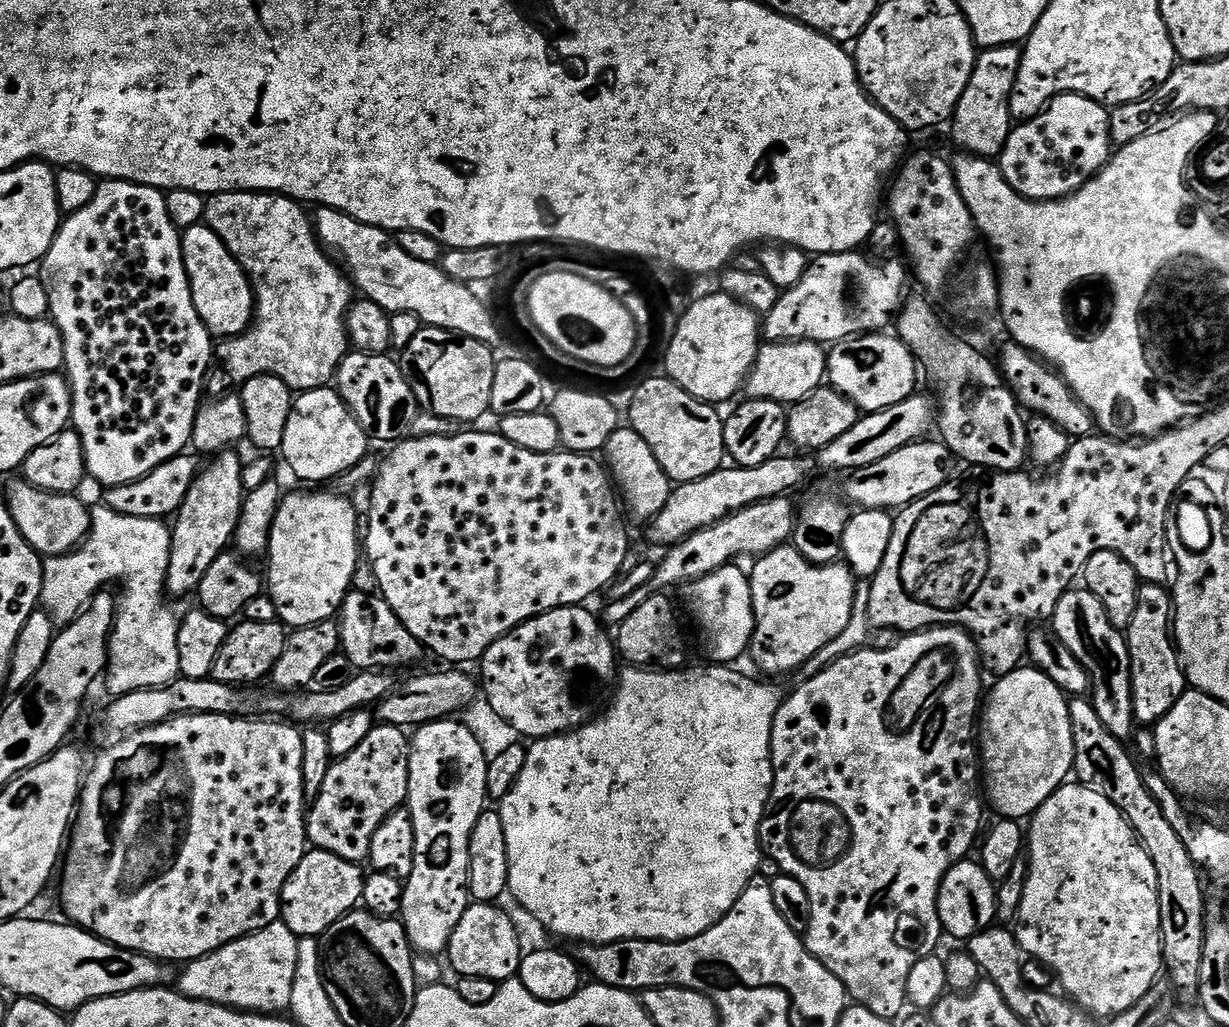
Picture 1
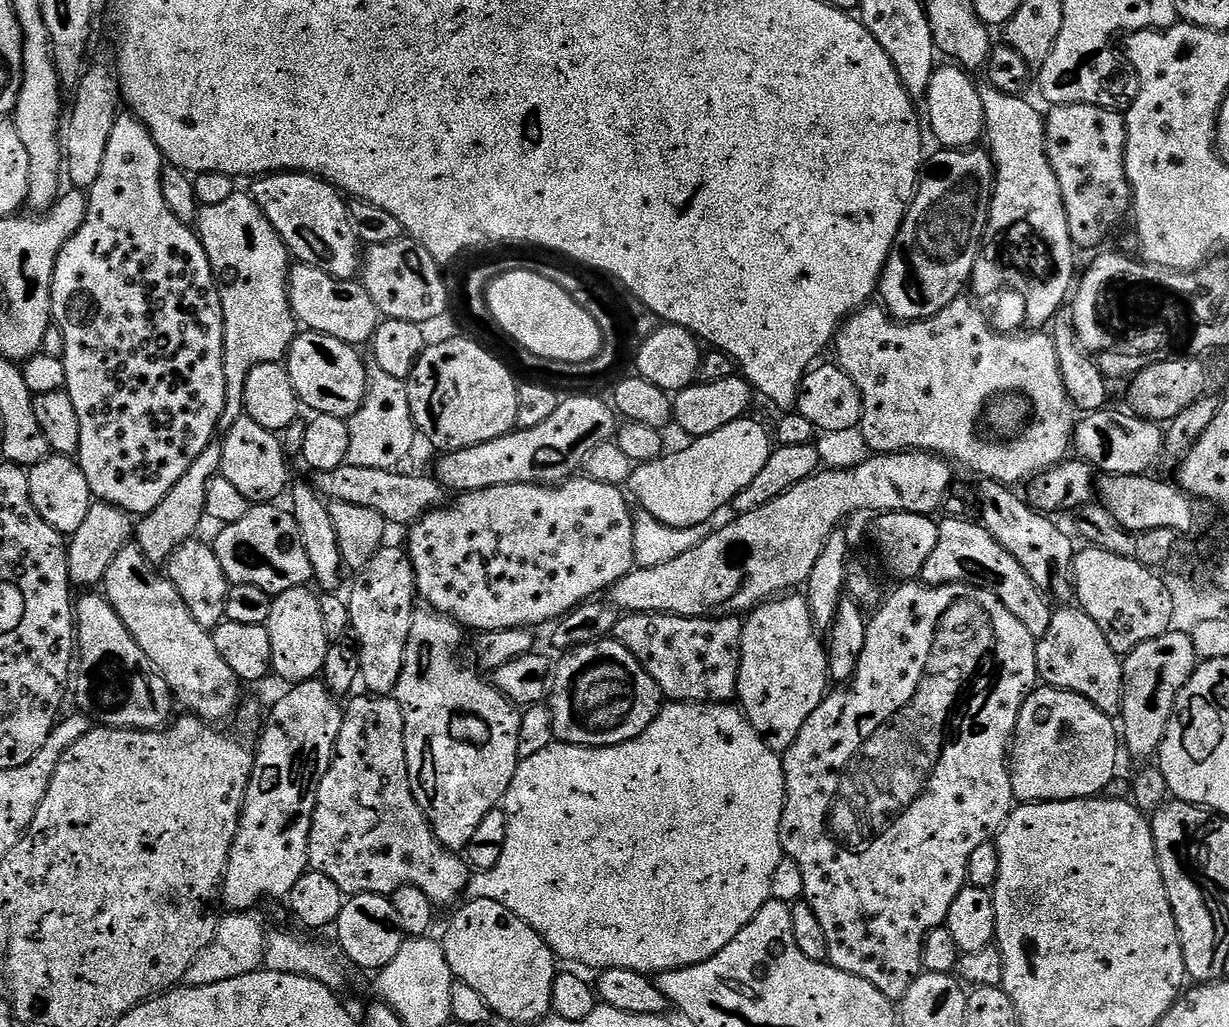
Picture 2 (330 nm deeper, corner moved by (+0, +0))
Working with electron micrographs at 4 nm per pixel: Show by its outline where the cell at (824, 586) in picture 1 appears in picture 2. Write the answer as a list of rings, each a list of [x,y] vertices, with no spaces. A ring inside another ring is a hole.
[[[784,594],[765,603],[757,604],[747,613],[742,630],[742,646],[740,647],[740,669],[736,683],[736,695],[739,707],[754,726],[756,733],[766,742],[771,752],[783,754],[790,746],[794,746],[794,738],[798,738],[798,730],[806,726],[806,718],[818,710],[824,697],[830,691],[828,675],[828,654],[825,641],[819,640],[816,623],[812,621],[807,599],[800,594]]]

